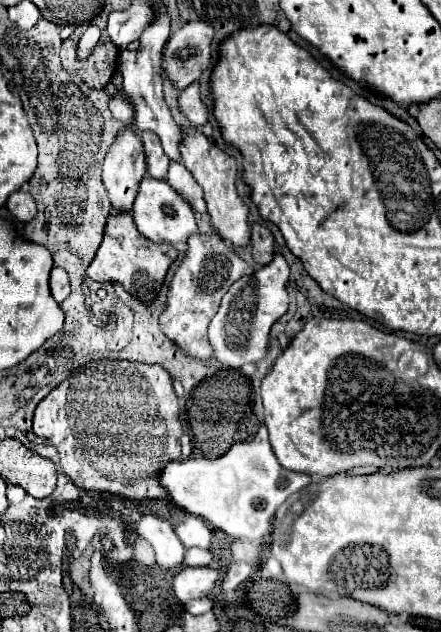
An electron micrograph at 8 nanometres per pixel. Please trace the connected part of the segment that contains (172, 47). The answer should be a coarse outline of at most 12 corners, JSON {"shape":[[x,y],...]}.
{"shape":[[187,22],[171,36],[163,68],[185,90],[211,66],[215,30]]}

